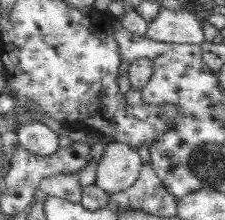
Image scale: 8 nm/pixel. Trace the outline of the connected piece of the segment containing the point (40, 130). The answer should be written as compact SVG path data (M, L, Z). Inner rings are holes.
M40 122L27 124L17 130L20 146L35 156L49 156L59 150L59 136Z

